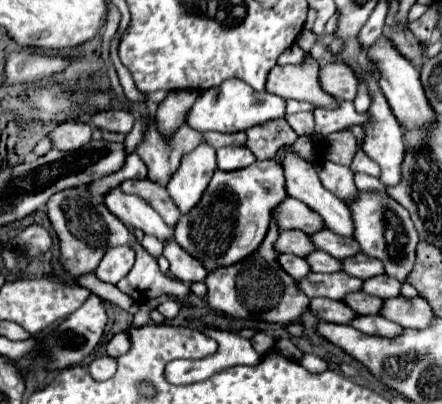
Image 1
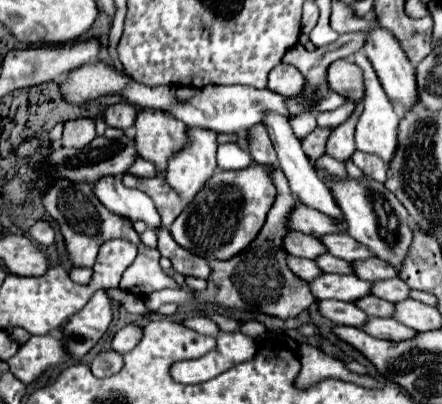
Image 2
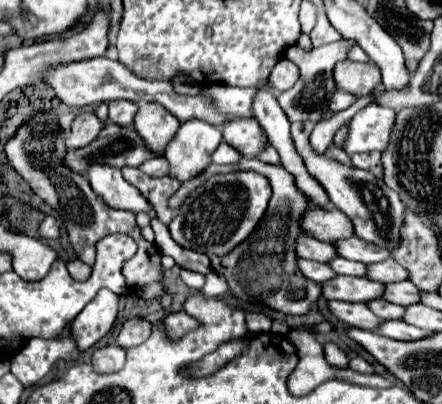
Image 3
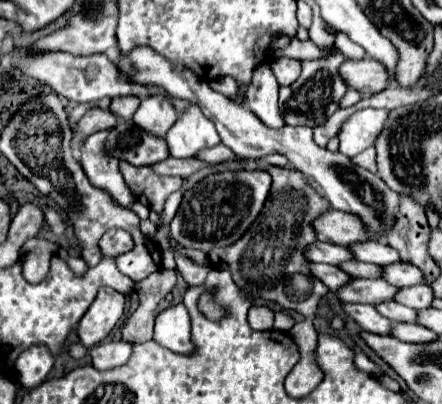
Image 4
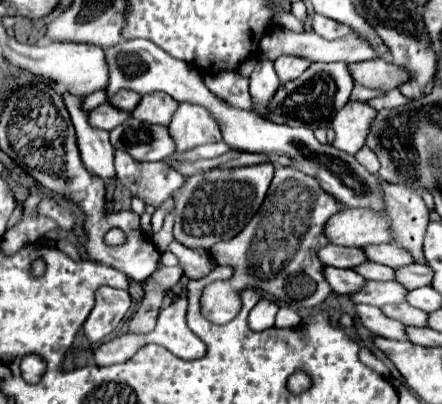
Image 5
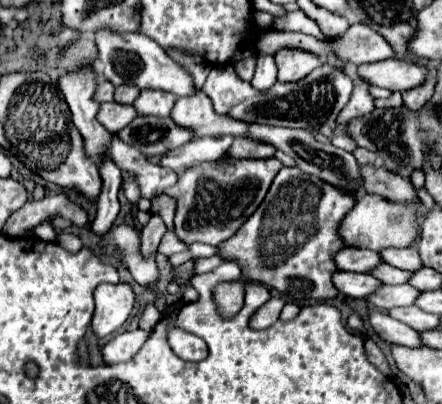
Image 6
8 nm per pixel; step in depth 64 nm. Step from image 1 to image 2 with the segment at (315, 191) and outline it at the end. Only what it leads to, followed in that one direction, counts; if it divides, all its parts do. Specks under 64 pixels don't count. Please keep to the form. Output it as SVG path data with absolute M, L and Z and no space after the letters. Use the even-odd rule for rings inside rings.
M266 112L264 118L262 118L262 124L264 128L268 130L268 136L276 148L276 154L278 154L278 166L284 170L284 174L288 176L288 182L290 182L290 188L292 188L292 194L296 194L296 198L310 206L310 208L316 208L328 216L334 216L334 220L344 220L344 216L340 216L340 208L336 208L336 204L332 204L332 194L328 192L328 186L324 184L324 180L320 180L320 176L316 174L316 170L312 168L308 156L304 154L302 146L300 146L300 140L294 136L292 128L290 128L290 118L288 116L282 116L278 112Z

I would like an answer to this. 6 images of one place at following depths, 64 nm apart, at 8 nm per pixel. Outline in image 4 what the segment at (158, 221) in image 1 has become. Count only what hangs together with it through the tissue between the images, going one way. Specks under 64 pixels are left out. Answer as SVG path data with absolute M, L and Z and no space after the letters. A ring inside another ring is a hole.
M110 130L90 134L80 144L80 164L86 172L86 176L96 184L98 188L104 188L120 206L130 208L136 202L136 196L128 192L128 186L124 184L118 160L106 152L106 136Z

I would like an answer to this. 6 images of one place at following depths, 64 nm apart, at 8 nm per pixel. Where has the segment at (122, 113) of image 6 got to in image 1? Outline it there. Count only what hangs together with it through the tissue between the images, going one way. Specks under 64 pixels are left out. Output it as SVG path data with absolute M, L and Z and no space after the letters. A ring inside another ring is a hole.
M64 122L56 130L52 130L54 148L58 150L76 150L90 142L92 126L84 122Z

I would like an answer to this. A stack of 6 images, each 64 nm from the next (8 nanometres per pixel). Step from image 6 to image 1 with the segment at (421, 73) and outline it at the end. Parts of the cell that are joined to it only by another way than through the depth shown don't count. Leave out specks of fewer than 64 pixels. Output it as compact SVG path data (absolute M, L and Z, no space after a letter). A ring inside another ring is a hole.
M336 60L320 68L320 86L340 102L354 100L358 92L358 76L344 60Z

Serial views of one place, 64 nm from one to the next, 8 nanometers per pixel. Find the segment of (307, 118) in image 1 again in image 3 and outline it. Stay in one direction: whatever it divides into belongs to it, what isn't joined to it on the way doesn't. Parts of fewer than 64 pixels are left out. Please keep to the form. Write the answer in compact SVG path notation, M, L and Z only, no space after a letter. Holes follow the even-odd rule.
M292 124L290 136L294 144L306 144L306 146L294 146L296 152L302 156L302 162L312 178L316 178L322 188L328 194L328 200L342 210L346 216L352 216L352 224L356 224L356 236L374 244L384 244L386 248L394 248L394 242L400 238L400 226L404 220L404 204L400 196L390 190L384 180L376 178L372 172L346 166L338 162L336 158L330 158L326 154L318 154L310 146L310 130L314 124Z

